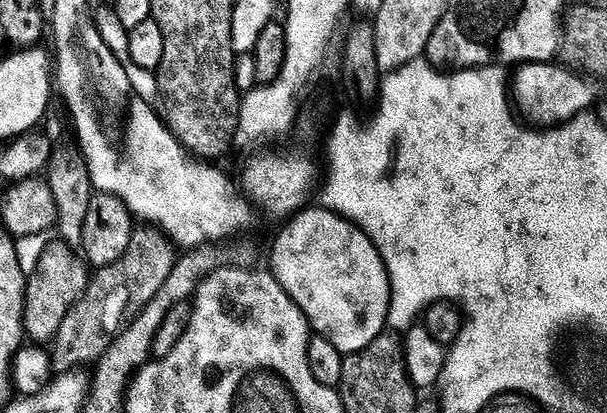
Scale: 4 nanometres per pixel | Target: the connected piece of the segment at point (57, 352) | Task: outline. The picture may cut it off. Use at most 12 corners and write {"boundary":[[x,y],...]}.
{"boundary":[[136,228],[65,315],[53,365],[101,357],[177,260],[160,228]]}

